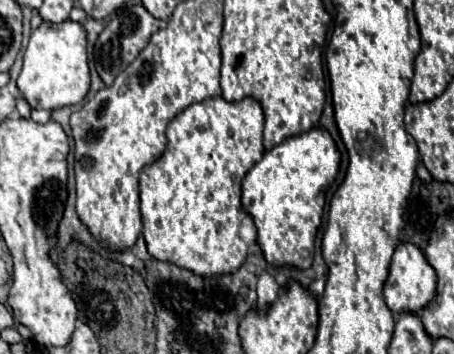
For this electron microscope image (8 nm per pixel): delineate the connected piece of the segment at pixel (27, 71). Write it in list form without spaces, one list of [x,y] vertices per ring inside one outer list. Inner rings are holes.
[[[66,19],[62,23],[42,23],[32,31],[24,53],[24,67],[18,77],[18,89],[38,109],[60,109],[80,103],[90,89],[90,69],[86,53],[86,29],[80,21]]]

